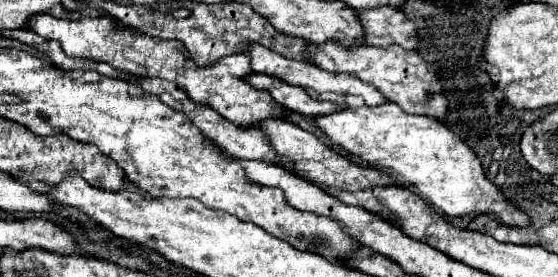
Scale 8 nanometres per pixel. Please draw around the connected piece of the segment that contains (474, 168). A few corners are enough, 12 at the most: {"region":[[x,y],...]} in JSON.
{"region":[[335,93],[337,145],[445,215],[529,225],[443,123]]}

